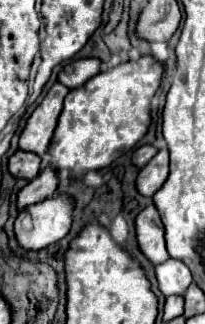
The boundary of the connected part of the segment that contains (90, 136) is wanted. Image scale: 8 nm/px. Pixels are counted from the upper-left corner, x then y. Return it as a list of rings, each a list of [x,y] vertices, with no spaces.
[[[145,54],[139,60],[123,62],[107,72],[99,72],[81,88],[67,94],[53,146],[49,148],[49,164],[55,170],[73,168],[71,176],[81,178],[89,170],[109,166],[121,154],[131,150],[149,130],[151,124],[151,98],[161,86],[163,64]]]

